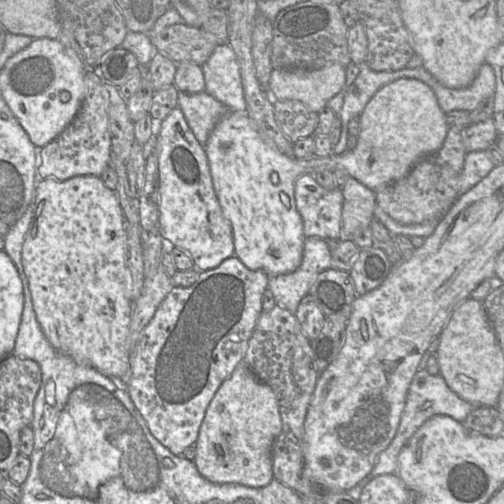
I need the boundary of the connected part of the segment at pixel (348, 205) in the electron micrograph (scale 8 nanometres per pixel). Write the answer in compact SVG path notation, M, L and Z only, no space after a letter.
M349 177L342 187L340 240L353 240L357 230L370 227L376 207L375 192Z

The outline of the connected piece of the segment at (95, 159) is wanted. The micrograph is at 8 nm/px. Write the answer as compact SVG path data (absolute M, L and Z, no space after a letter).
M92 69L84 74L85 95L71 123L52 141L37 151L38 178L67 180L79 175L98 176L110 166L111 137L108 119L108 93Z

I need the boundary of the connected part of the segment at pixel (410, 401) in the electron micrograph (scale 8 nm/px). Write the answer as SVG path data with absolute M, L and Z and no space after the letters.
M426 369L417 370L412 378L404 410L402 412L399 426L396 434L387 448L382 451L377 461L367 477L365 477L360 483L349 489L349 494L355 500L359 500L363 487L374 477L382 474L394 474L398 470L398 455L401 449L406 445L413 434L431 417L435 415L447 415L452 419L463 422L467 415L474 409L474 406L469 402L460 398L454 393L446 384L443 377L438 375L430 375Z

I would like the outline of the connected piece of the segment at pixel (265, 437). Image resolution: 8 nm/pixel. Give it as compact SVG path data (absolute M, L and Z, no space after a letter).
M242 361L231 375L222 383L211 400L202 421L196 441L194 464L199 473L213 483L234 483L261 489L273 479L272 445L280 434L282 422L273 390L259 380Z

